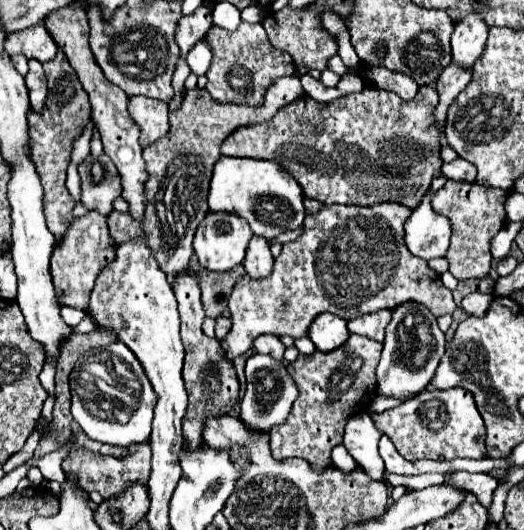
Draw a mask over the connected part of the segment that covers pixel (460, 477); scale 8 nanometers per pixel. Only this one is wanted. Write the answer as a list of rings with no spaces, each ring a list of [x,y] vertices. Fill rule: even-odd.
[[[450,471],[446,473],[446,485],[466,489],[474,493],[484,505],[490,505],[492,493],[498,481],[490,473],[466,473],[466,471]]]

